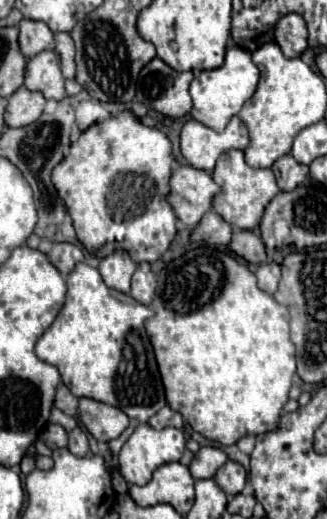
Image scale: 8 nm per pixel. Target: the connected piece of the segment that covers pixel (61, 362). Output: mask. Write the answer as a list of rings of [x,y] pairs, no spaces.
[[[85,262],[77,264],[75,270],[67,276],[67,288],[69,290],[67,290],[67,298],[61,312],[57,314],[55,322],[45,330],[45,334],[37,340],[37,346],[35,346],[37,356],[59,368],[63,384],[77,398],[85,396],[85,398],[111,404],[115,408],[121,408],[129,418],[137,418],[139,424],[145,424],[153,414],[157,414],[167,404],[163,382],[153,356],[153,348],[143,326],[143,322],[149,316],[153,316],[153,310],[133,300],[131,296],[105,286],[97,268]]]

